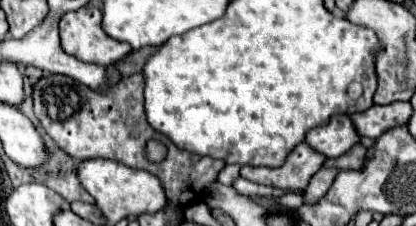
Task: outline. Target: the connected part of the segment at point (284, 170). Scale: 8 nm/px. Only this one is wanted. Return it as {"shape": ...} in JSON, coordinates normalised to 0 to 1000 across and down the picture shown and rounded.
{"shape":[[[721,633],[702,659],[702,677],[688,695],[683,730],[673,739],[611,739],[611,730],[582,730],[577,774],[596,801],[654,819],[673,836],[716,836],[731,845],[745,783],[774,739],[779,686],[764,686],[755,659],[745,659],[736,633]]]}

